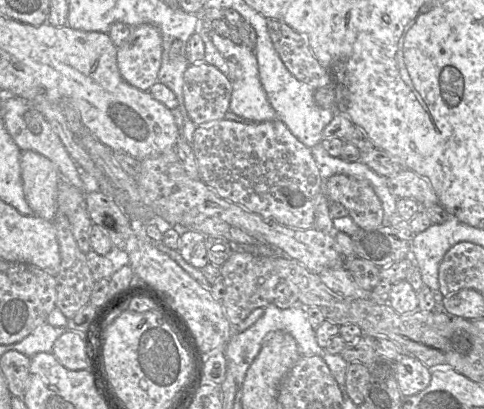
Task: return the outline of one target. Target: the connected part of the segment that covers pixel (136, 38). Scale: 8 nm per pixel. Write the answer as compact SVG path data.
M156 26L131 27L129 37L117 49L117 65L122 78L135 88L149 91L158 81L162 52L162 37Z

